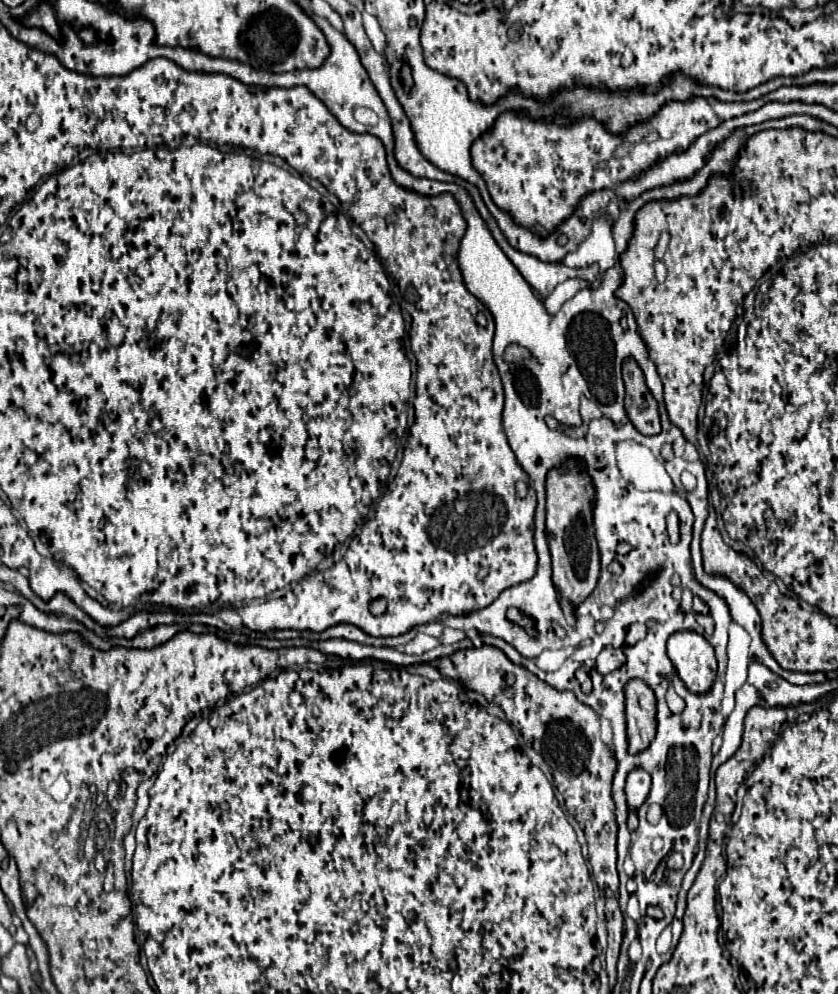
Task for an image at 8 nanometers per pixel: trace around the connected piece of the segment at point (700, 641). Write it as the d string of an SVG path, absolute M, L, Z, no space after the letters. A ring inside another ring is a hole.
M676 632L668 638L668 658L692 694L706 694L716 682L716 656L712 644L696 632Z

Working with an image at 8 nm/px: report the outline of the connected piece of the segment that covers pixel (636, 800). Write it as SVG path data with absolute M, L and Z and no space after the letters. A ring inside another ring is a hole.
M634 768L626 780L626 802L628 802L628 814L632 820L638 808L646 802L648 794L650 794L650 774L642 768Z

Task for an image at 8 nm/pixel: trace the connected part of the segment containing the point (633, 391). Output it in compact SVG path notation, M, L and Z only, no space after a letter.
M634 358L624 360L622 364L624 384L626 384L626 414L642 434L658 434L660 432L660 416L658 404L646 386L646 378L642 368Z

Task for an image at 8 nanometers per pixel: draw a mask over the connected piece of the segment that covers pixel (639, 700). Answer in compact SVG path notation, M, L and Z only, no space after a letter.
M632 678L624 686L624 694L628 750L630 754L638 754L646 750L656 736L656 696L654 690L640 678Z

